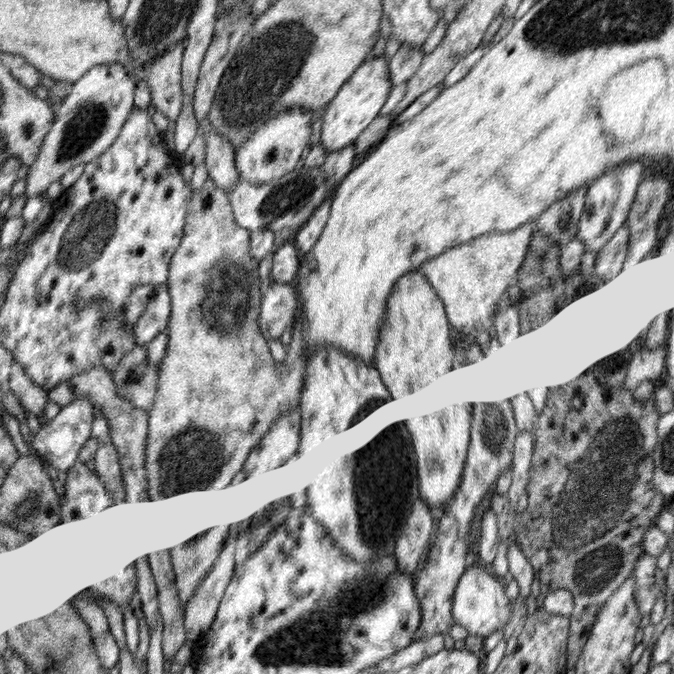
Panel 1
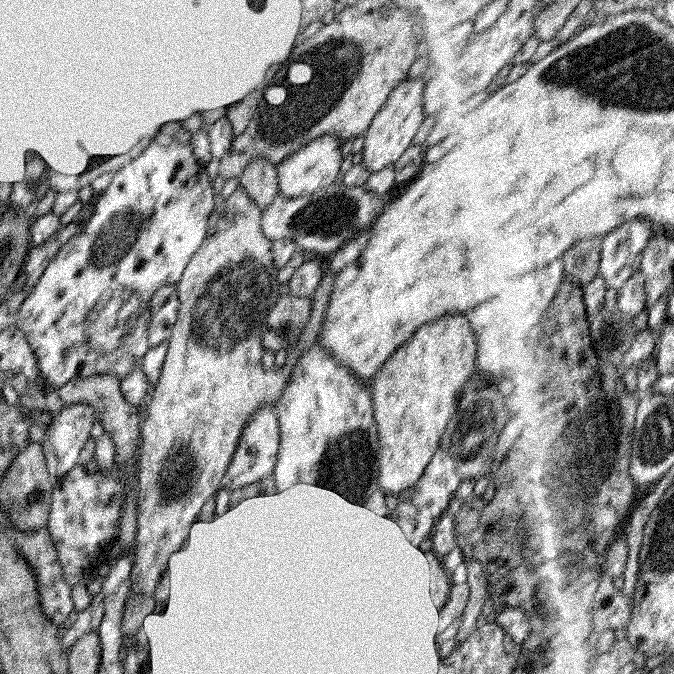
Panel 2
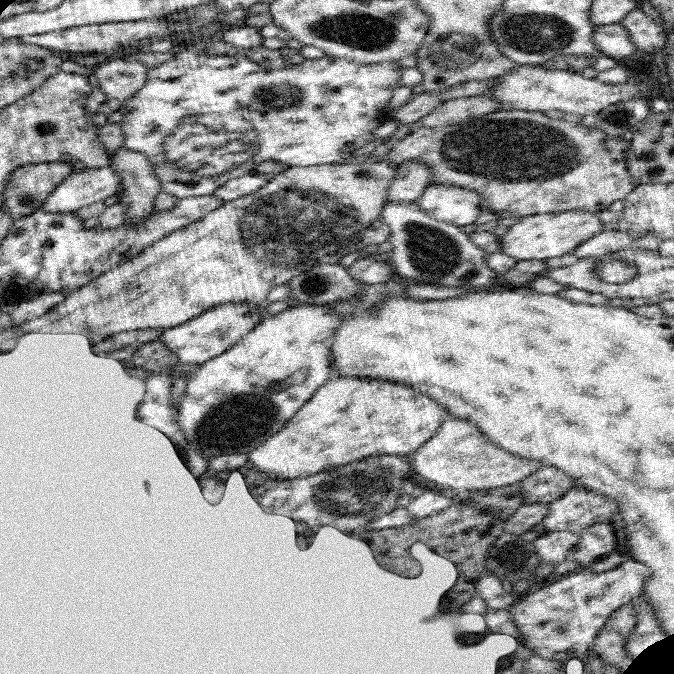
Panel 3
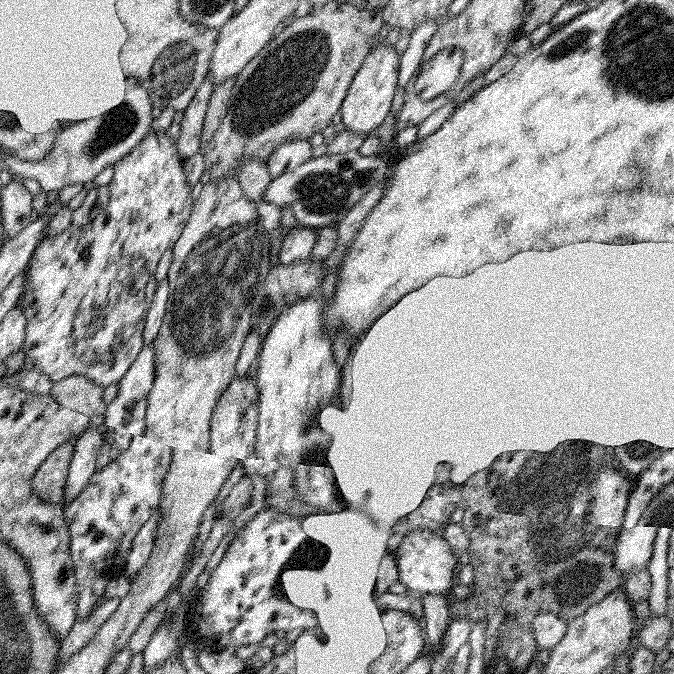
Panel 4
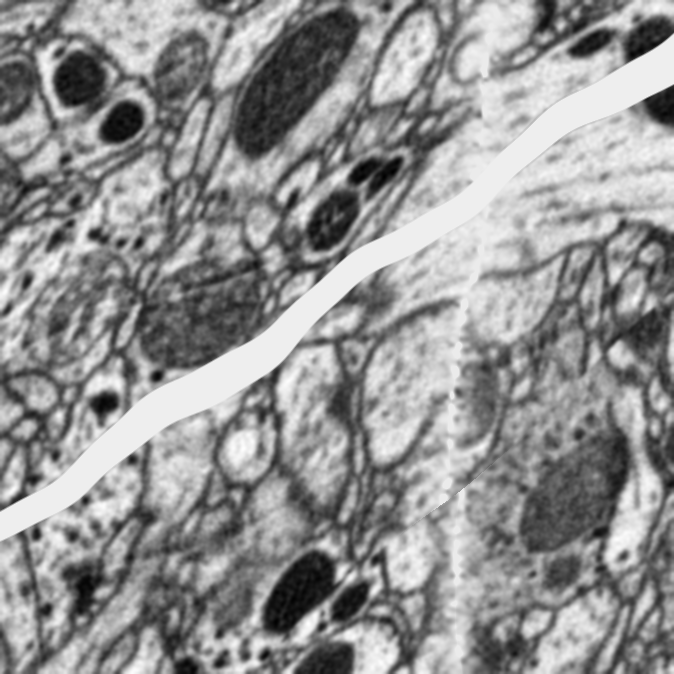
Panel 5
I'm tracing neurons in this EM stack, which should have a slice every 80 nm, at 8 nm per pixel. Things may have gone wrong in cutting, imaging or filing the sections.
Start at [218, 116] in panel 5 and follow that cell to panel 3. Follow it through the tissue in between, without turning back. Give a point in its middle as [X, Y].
[455, 111]

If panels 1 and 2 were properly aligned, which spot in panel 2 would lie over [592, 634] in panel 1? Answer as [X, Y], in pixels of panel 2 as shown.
[543, 658]

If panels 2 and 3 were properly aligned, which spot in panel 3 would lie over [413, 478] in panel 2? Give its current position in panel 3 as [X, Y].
[282, 479]

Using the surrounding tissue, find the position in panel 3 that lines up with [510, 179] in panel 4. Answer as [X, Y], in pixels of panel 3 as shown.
[573, 383]

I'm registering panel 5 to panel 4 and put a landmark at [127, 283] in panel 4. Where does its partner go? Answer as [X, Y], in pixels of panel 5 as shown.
[99, 285]

